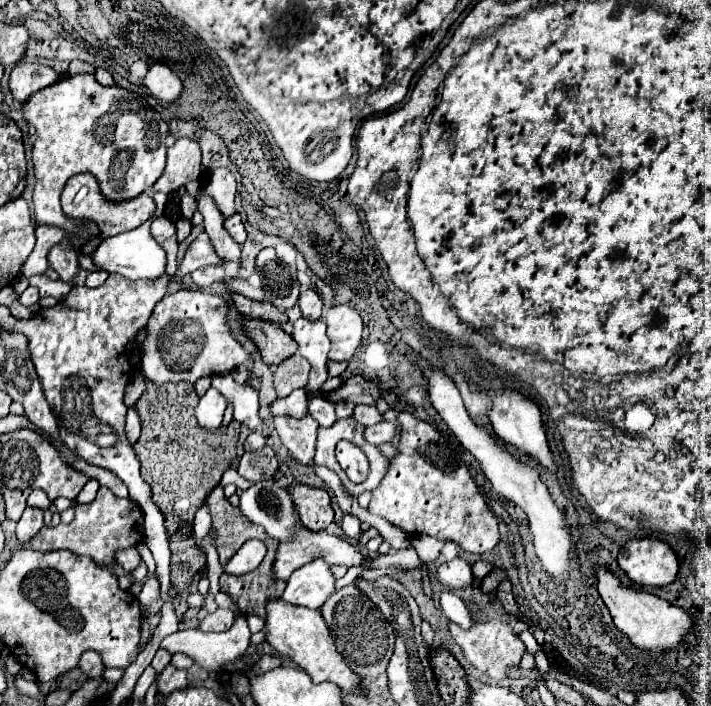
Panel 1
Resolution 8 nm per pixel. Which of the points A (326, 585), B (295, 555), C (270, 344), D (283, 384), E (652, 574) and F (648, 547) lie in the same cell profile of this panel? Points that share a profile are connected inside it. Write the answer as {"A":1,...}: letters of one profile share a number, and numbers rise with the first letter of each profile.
{"A":1,"B":2,"C":3,"D":4,"E":5,"F":5}

